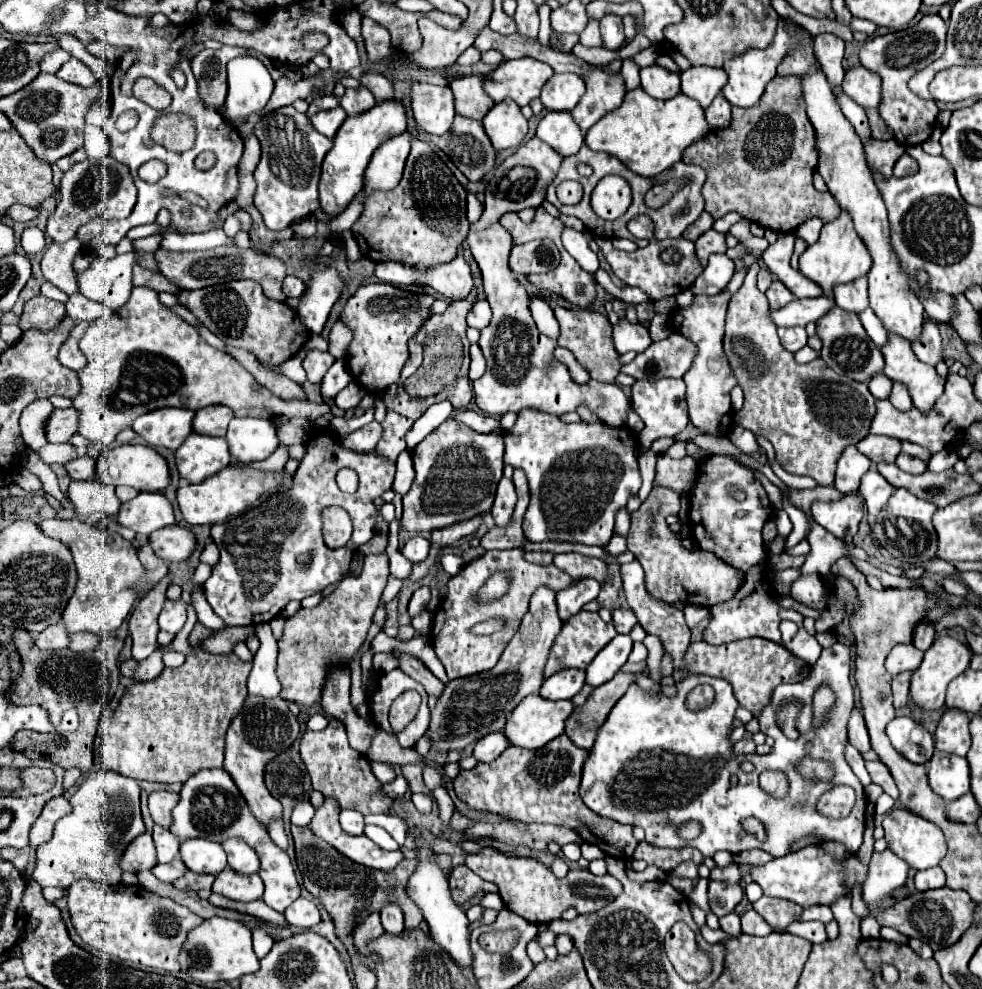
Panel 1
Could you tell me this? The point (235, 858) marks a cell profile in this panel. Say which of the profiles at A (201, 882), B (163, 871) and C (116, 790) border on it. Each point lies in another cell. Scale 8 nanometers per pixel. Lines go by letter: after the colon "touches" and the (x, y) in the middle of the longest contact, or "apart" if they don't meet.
A: apart
B: apart
C: apart

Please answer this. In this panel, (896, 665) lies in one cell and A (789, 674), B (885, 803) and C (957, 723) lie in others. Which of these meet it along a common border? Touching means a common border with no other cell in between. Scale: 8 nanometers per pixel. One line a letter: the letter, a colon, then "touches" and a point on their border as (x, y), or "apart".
A: apart
B: apart
C: apart

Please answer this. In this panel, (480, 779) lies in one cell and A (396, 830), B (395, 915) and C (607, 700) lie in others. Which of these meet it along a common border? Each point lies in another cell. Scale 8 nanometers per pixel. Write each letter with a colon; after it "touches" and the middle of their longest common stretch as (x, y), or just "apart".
A: apart
B: apart
C: touches (575, 743)

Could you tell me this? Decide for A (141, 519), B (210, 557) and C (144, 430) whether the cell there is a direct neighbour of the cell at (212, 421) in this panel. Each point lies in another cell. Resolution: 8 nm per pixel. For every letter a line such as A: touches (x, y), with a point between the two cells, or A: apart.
A: apart
B: apart
C: touches (192, 421)

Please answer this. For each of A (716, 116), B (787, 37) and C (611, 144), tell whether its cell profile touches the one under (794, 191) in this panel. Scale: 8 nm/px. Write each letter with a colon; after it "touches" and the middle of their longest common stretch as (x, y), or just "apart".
A: touches (728, 125)
B: touches (758, 101)
C: touches (694, 142)

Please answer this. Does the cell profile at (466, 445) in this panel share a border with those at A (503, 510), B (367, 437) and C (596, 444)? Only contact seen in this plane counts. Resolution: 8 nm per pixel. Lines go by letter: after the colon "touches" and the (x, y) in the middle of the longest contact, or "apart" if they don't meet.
A: touches (494, 494)
B: apart
C: touches (504, 448)

